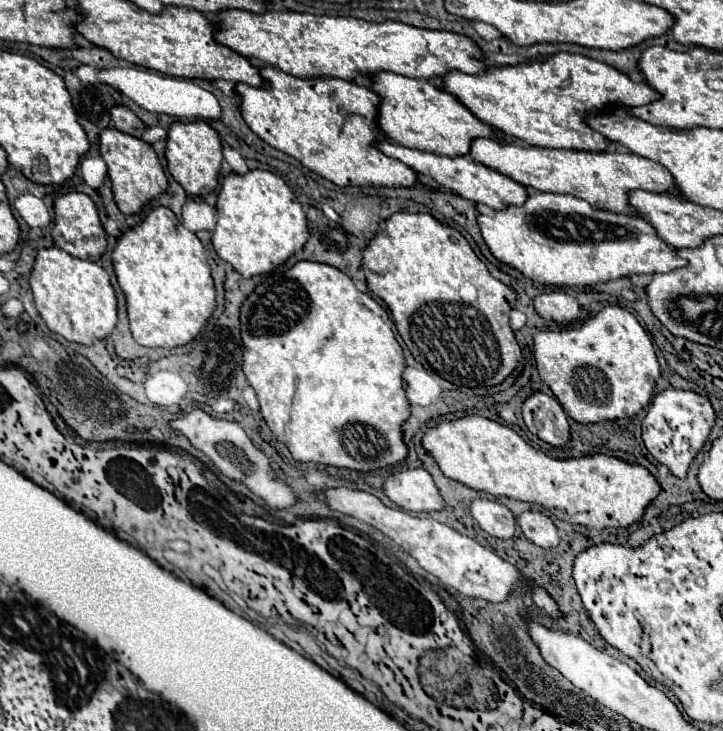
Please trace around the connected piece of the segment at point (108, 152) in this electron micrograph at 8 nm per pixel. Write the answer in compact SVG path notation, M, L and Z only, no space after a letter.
M106 128L100 132L100 156L104 158L108 166L108 178L112 182L112 194L114 200L124 214L136 214L142 210L142 206L154 198L158 198L166 186L166 174L164 168L152 150L152 146L136 136L128 136L116 128Z

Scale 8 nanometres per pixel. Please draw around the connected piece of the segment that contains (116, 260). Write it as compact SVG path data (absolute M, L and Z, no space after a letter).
M154 206L138 226L118 238L112 264L126 296L132 336L142 346L174 348L188 344L216 308L206 250L166 206Z

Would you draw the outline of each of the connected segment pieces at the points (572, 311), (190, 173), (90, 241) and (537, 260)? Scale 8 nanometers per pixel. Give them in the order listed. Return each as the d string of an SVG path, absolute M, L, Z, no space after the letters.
M552 290L552 292L542 292L534 298L534 308L542 318L550 318L558 324L568 324L578 318L580 314L580 304L576 302L574 296L562 292L562 290Z
M194 120L188 124L174 122L168 128L164 154L168 160L168 172L190 196L206 196L218 186L218 172L222 164L222 144L220 144L218 132L206 120Z
M70 192L62 194L54 200L54 226L52 226L52 238L58 248L64 252L84 258L84 260L98 260L102 252L106 250L106 232L98 220L98 212L90 196L82 192Z
M530 192L530 198L522 206L510 206L506 210L494 212L494 216L478 214L478 224L490 252L500 262L510 264L530 280L548 286L594 286L624 276L664 274L688 266L688 262L678 256L676 248L664 244L664 240L660 240L660 236L652 232L652 224L648 224L648 220L594 210L588 202L568 194Z

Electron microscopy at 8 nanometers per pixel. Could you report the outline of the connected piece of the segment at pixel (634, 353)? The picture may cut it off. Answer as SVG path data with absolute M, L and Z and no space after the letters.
M606 306L578 328L540 330L534 336L540 380L554 392L568 416L580 424L632 418L652 400L660 364L648 332L622 306Z

